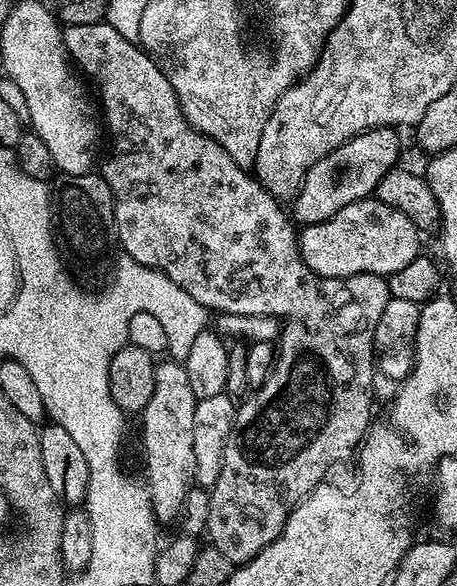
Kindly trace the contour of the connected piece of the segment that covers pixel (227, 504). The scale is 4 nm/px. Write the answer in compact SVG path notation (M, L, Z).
M105 20L97 24L67 26L63 30L63 43L72 63L88 79L91 77L99 85L100 99L98 98L98 101L101 103L101 114L105 119L106 129L107 126L111 129L111 146L115 149L108 156L107 163L101 167L101 173L107 179L115 201L114 233L117 235L117 242L123 245L122 253L126 257L132 258L133 261L141 263L142 266L160 270L162 274L169 276L169 280L173 280L173 284L185 288L185 292L189 292L189 296L193 296L193 300L197 300L197 304L201 304L208 312L274 314L283 321L271 374L265 380L265 384L252 393L255 395L244 406L242 403L236 409L235 426L229 432L229 440L225 444L223 467L214 486L210 487L208 496L209 512L205 534L206 537L211 537L208 538L210 545L215 546L217 552L222 552L236 567L244 566L249 560L256 558L265 547L273 544L273 540L277 540L277 536L281 536L292 510L300 502L305 501L324 481L324 478L321 477L321 470L323 470L321 464L327 460L327 456L331 458L335 454L335 446L337 446L335 442L349 444L349 440L351 440L351 444L356 442L360 447L363 439L367 436L367 431L373 425L371 398L373 399L375 394L377 373L377 367L374 366L375 353L377 353L375 333L377 332L377 323L381 321L381 312L385 312L385 304L389 304L389 300L392 298L387 287L387 278L381 274L354 274L348 278L322 278L320 274L314 274L303 263L303 257L299 251L297 230L288 211L284 207L282 210L279 207L282 205L264 189L259 179L234 162L229 156L229 152L225 152L225 148L221 148L212 138L207 138L200 130L189 124L169 80L165 80L161 68L143 51L142 46L125 40L125 36L121 36L121 32L117 32L117 28L113 28Z

